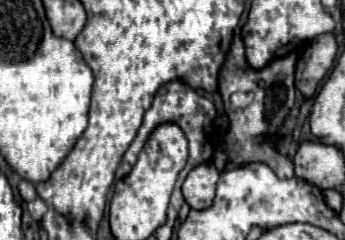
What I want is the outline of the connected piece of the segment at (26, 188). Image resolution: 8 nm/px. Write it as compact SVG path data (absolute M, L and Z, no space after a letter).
M22 180L20 182L20 184L18 185L18 190L22 199L26 202L33 201L37 198L35 186L26 180Z

